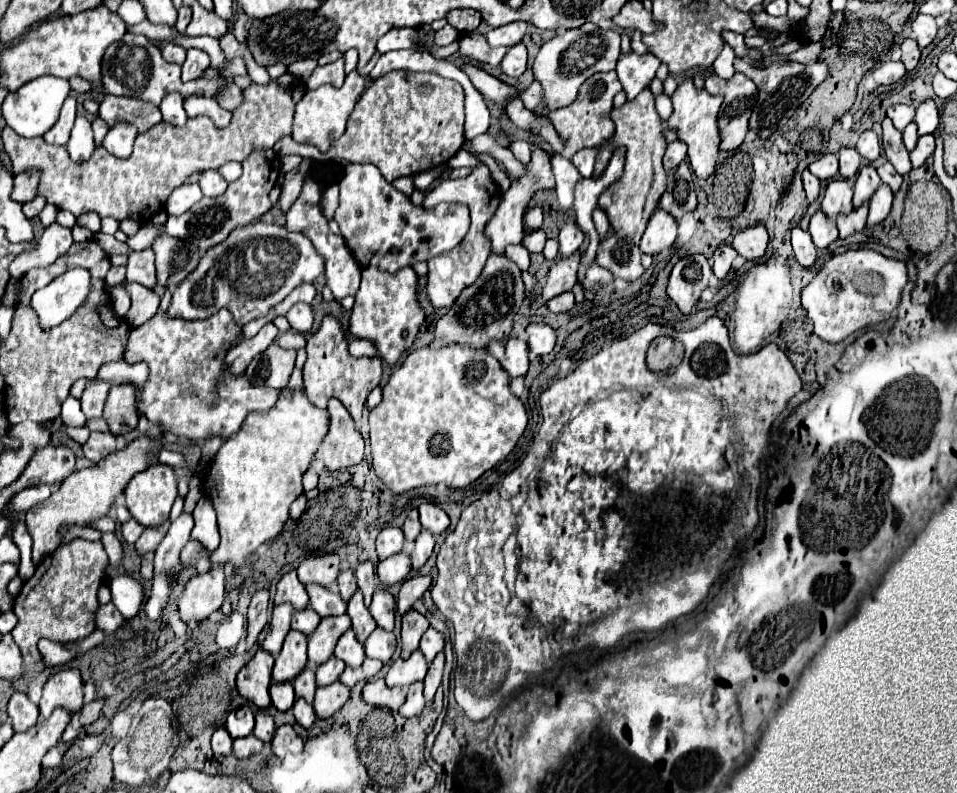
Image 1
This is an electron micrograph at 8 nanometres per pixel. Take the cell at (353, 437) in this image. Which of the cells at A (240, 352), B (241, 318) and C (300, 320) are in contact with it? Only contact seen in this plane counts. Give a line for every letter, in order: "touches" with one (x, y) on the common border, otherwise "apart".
A: apart
B: apart
C: apart

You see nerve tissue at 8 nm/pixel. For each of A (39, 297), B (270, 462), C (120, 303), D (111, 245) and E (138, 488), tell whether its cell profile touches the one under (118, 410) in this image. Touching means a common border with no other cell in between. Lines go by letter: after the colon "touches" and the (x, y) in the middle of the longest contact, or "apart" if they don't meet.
A: apart
B: apart
C: apart
D: apart
E: apart

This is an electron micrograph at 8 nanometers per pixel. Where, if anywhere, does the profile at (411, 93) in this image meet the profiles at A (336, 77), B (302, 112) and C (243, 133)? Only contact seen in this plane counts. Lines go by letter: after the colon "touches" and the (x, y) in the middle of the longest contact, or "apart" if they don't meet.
A: apart
B: touches (341, 135)
C: touches (280, 138)

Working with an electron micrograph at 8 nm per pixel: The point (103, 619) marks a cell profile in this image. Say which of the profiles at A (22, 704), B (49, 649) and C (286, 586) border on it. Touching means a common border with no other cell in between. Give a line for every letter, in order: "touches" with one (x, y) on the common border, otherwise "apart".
A: apart
B: touches (102, 631)
C: apart

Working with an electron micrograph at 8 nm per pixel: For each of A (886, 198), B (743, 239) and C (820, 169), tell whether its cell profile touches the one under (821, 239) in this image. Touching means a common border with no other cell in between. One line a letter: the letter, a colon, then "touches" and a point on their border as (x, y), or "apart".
A: apart
B: apart
C: apart

